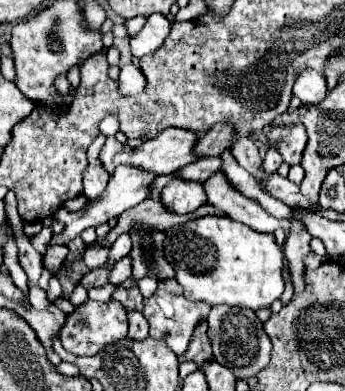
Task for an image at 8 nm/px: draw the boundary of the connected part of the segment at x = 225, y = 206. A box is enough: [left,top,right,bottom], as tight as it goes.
[203,172,291,234]

